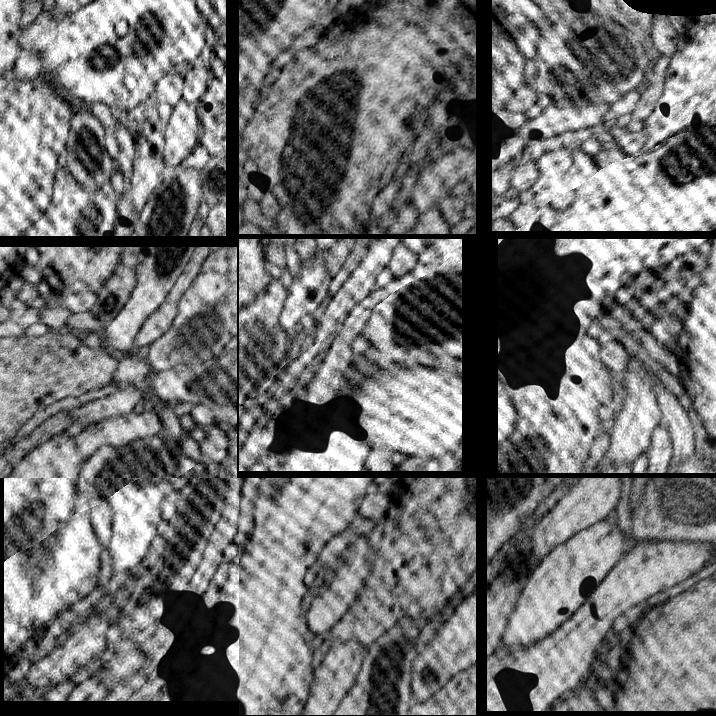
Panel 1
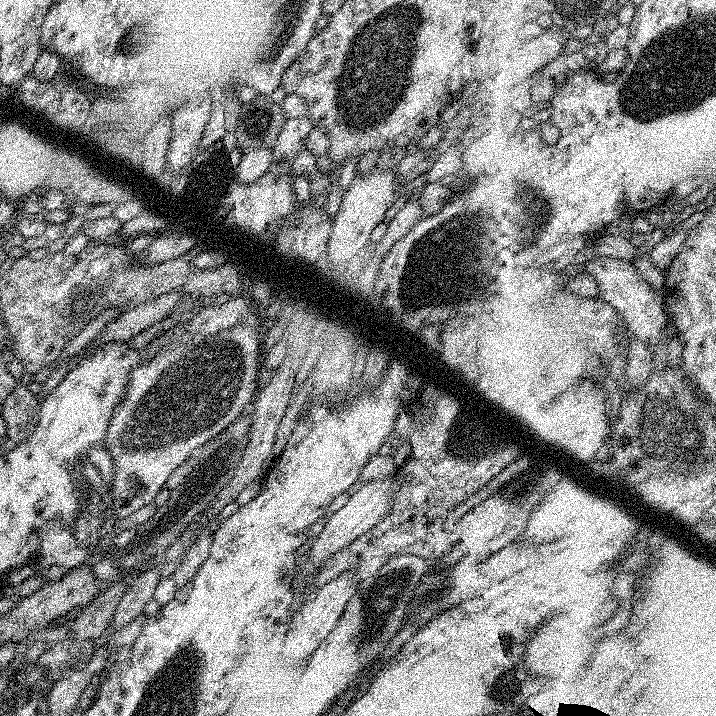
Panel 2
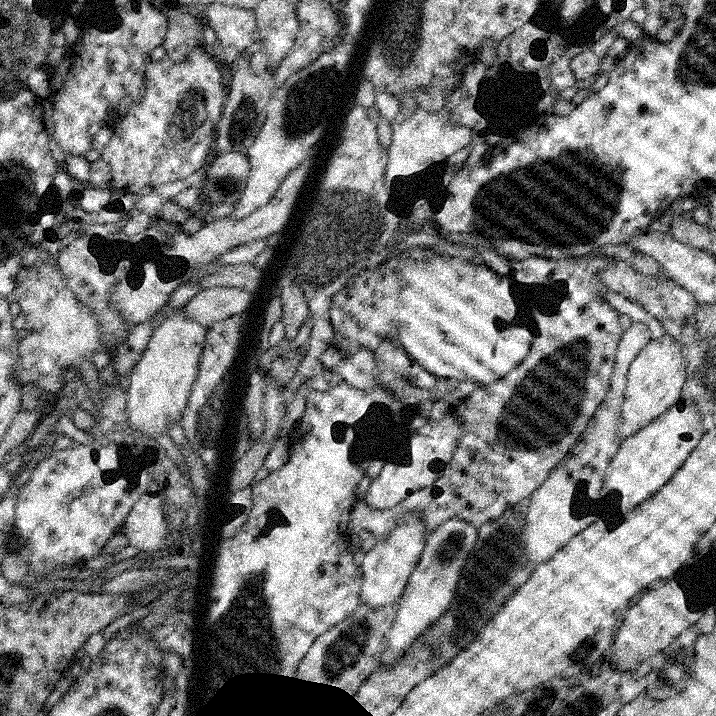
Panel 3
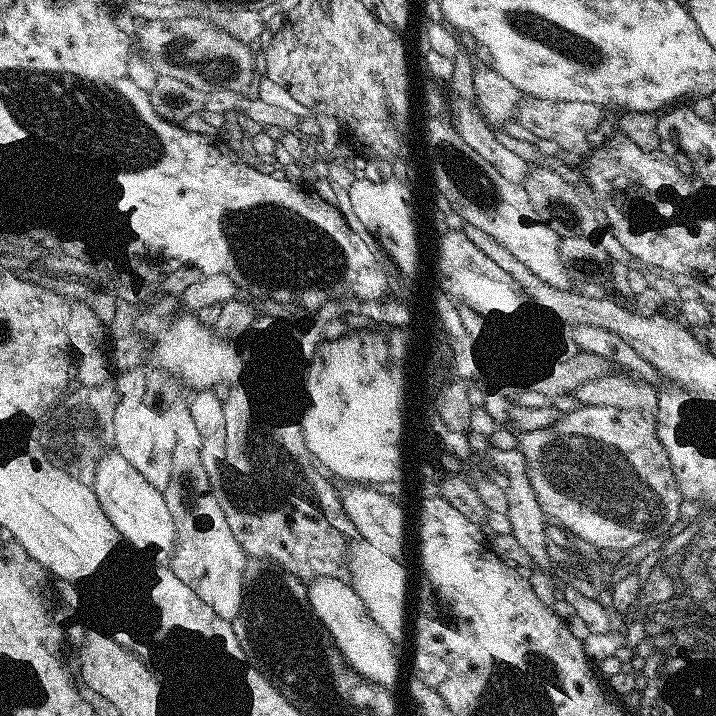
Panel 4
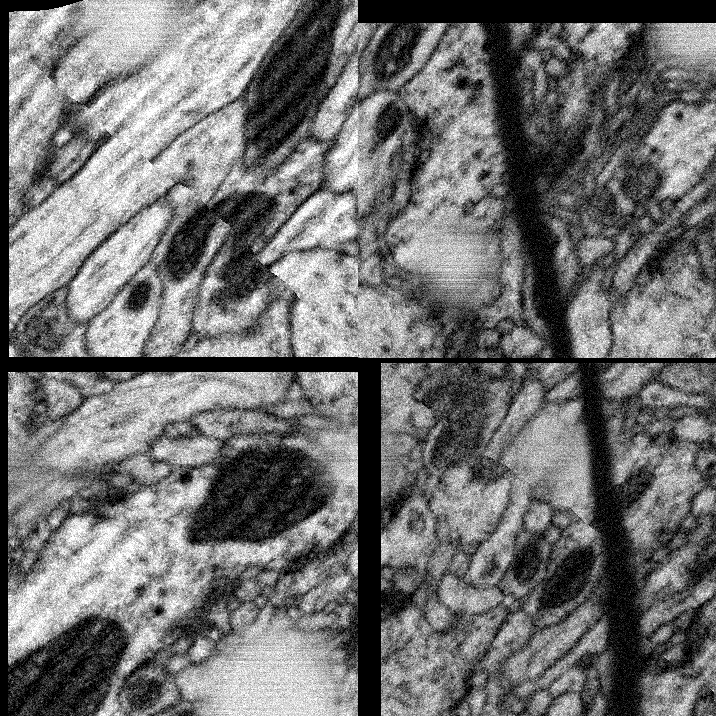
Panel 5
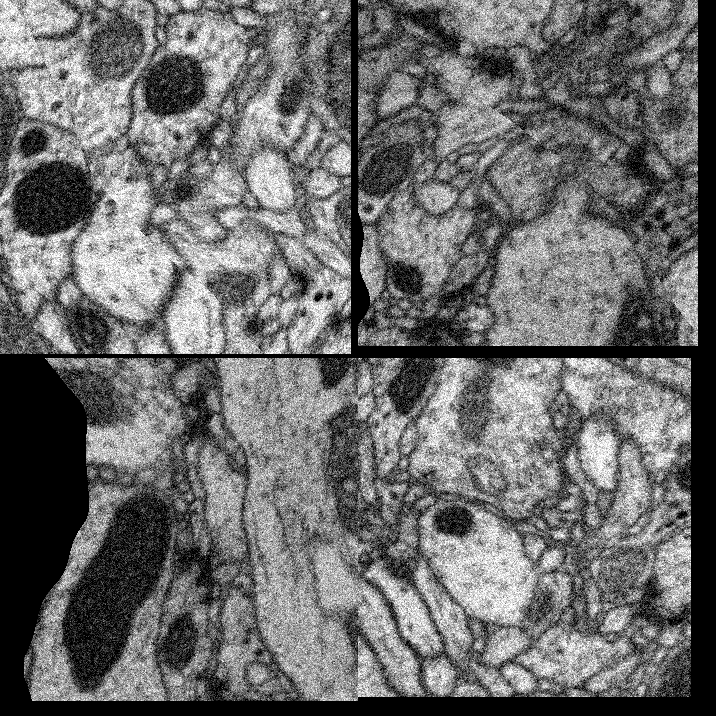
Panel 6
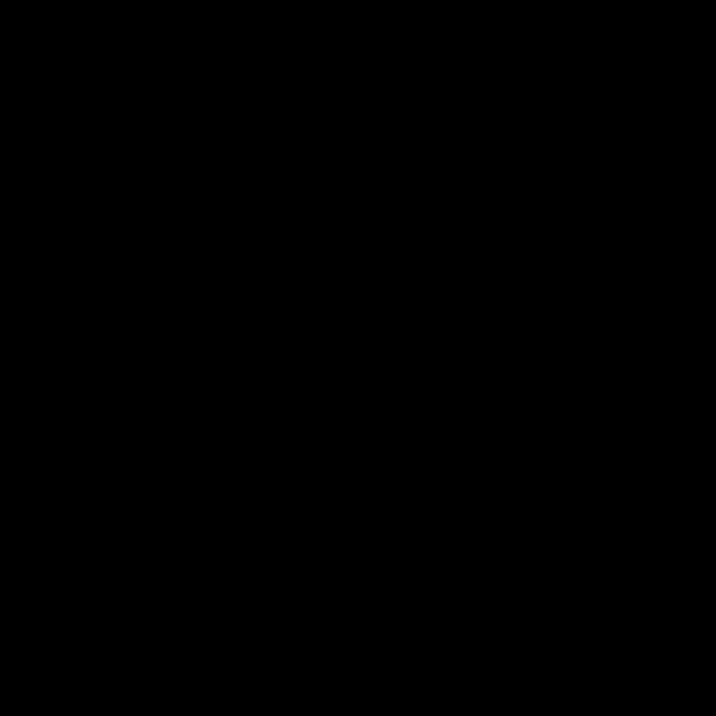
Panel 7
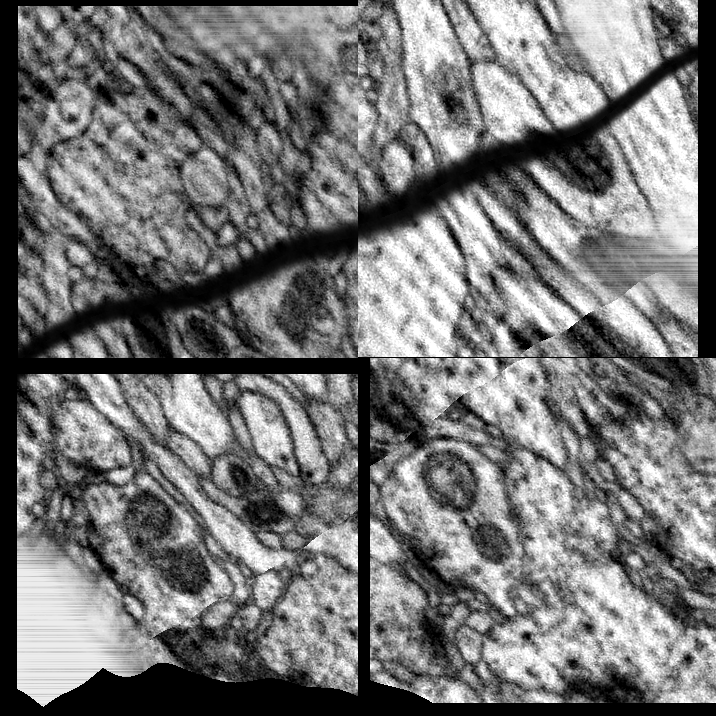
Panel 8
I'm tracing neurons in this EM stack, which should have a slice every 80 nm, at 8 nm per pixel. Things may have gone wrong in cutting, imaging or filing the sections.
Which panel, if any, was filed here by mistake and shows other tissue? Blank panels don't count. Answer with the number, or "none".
6

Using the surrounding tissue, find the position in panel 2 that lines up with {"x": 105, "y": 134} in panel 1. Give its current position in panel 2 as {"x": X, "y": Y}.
{"x": 131, "y": 117}

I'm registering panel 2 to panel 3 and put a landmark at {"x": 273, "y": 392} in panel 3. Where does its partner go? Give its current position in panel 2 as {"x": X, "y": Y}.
{"x": 265, "y": 424}

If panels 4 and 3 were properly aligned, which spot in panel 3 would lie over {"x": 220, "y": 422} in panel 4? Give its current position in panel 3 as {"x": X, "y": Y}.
{"x": 621, "y": 344}

